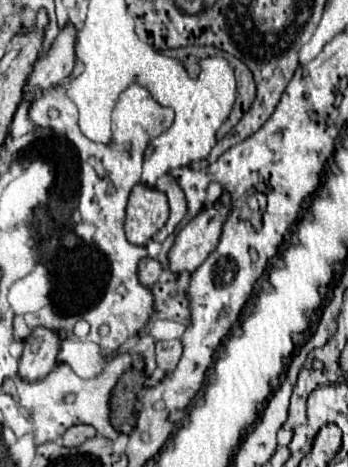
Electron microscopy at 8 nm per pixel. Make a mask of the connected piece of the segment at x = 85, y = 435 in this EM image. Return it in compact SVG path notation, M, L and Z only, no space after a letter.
M73 425L63 435L63 445L65 447L77 447L77 445L81 445L83 441L87 441L87 439L91 439L95 435L97 435L95 427L89 427L89 425Z

